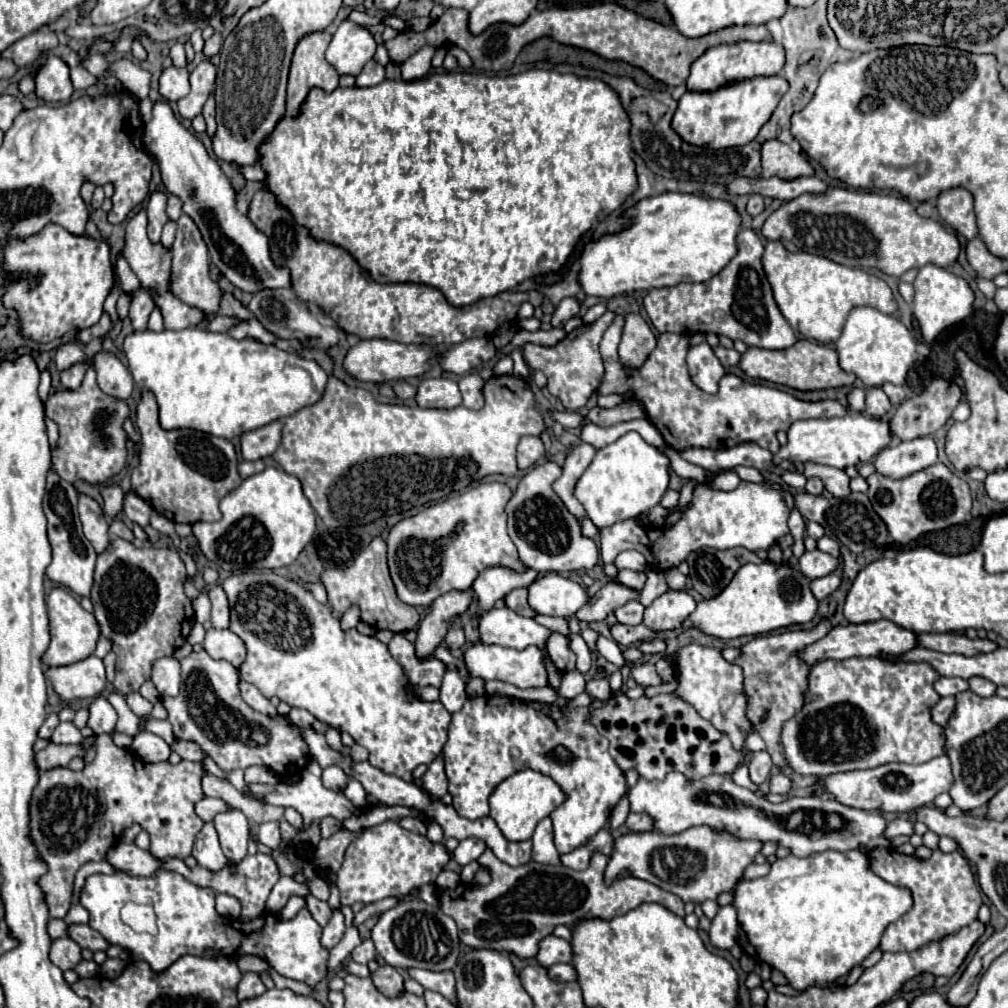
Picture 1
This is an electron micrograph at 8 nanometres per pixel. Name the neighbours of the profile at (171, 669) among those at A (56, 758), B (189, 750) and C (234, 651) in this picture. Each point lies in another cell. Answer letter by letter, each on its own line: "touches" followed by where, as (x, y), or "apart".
A: apart
B: apart
C: apart

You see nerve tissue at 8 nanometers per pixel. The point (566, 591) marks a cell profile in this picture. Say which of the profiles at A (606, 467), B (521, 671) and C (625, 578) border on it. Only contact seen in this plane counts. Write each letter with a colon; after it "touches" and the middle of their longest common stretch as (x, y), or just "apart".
A: apart
B: apart
C: apart

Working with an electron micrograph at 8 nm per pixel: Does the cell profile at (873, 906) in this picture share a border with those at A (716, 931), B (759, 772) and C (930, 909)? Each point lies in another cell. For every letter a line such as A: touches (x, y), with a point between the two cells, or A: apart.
A: touches (737, 922)
B: apart
C: touches (893, 884)

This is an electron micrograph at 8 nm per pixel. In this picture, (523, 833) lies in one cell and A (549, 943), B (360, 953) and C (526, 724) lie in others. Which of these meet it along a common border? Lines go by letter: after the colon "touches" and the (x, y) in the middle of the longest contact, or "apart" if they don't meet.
A: apart
B: apart
C: touches (502, 780)

